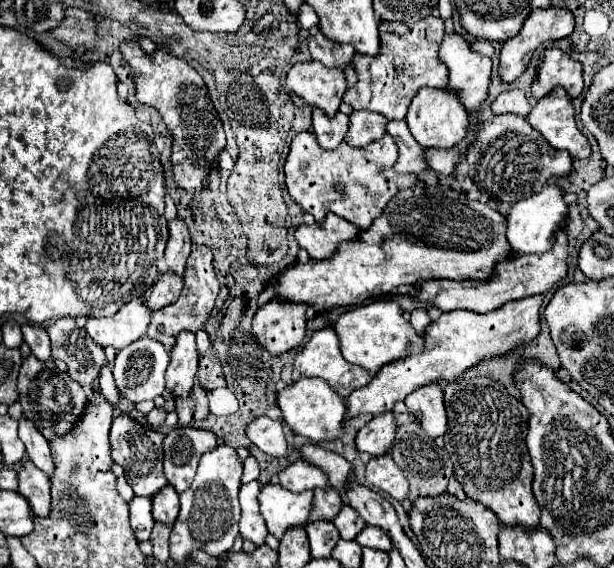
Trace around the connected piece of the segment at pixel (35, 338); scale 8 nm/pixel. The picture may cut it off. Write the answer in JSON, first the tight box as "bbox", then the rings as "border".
{"bbox":[22,325,52,361],"border":[[[24,325],[22,333],[24,333],[24,341],[30,345],[34,357],[38,357],[40,361],[50,361],[52,359],[50,337],[48,337],[46,329],[36,327],[36,325]]]}

